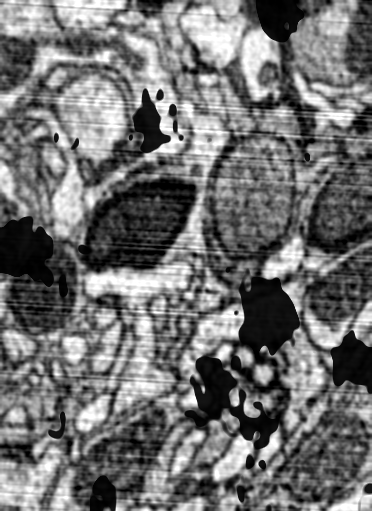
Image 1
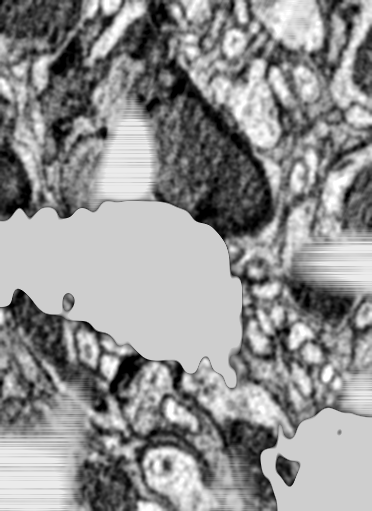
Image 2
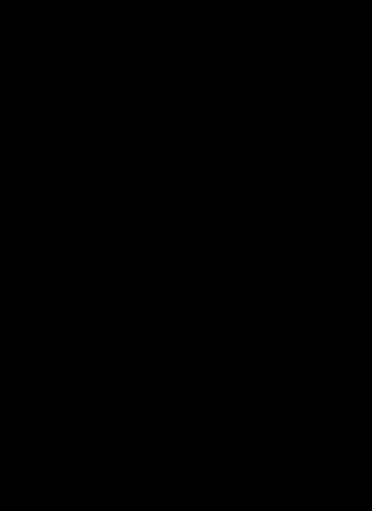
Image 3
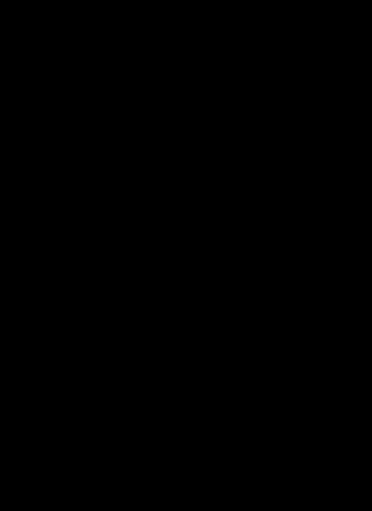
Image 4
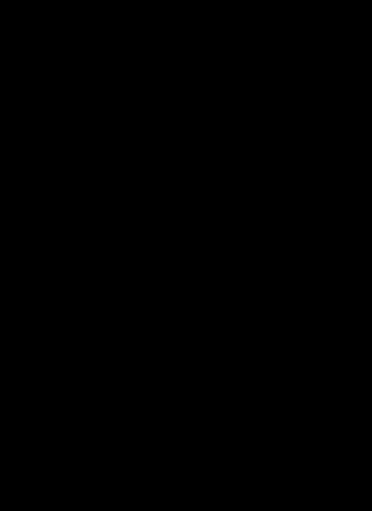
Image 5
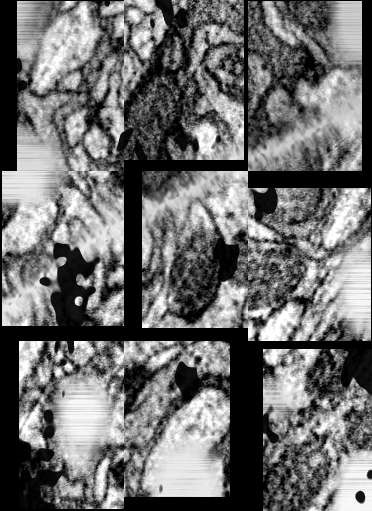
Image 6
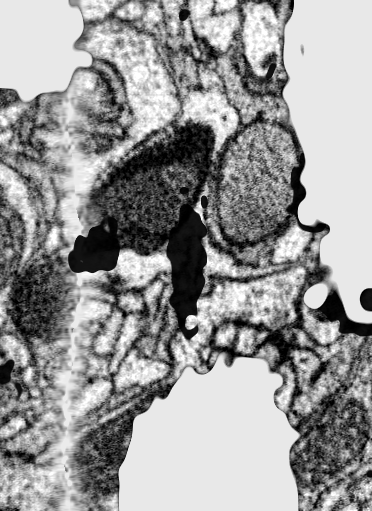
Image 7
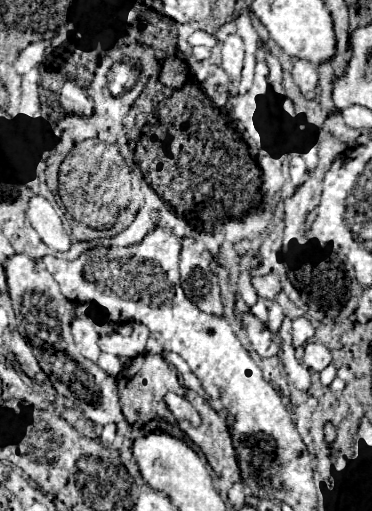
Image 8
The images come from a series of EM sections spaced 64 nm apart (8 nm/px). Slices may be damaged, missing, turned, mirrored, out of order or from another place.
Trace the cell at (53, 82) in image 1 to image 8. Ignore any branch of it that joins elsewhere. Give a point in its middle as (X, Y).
(304, 75)

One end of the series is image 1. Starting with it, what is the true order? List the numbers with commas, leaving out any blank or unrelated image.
1, 7, 2, 8, 6

